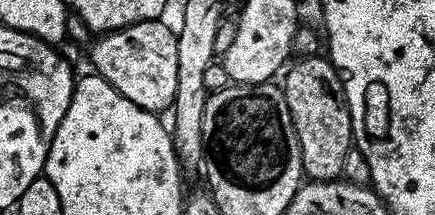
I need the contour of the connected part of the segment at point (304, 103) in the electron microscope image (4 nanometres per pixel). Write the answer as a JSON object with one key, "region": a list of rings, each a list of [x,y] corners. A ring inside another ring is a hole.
{"region":[[[315,54],[295,59],[285,69],[285,76],[286,81],[281,81],[280,87],[300,142],[303,173],[310,180],[339,179],[344,170],[344,157],[352,146],[352,122],[345,99],[336,91],[335,81],[340,76],[338,69],[325,55]],[[330,80],[334,80],[334,84]]]}

